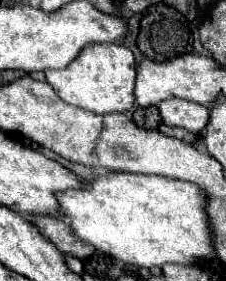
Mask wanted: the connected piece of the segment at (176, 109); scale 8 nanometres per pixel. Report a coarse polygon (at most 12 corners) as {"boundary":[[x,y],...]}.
{"boundary":[[181,98],[157,104],[165,126],[201,134],[207,106]]}

